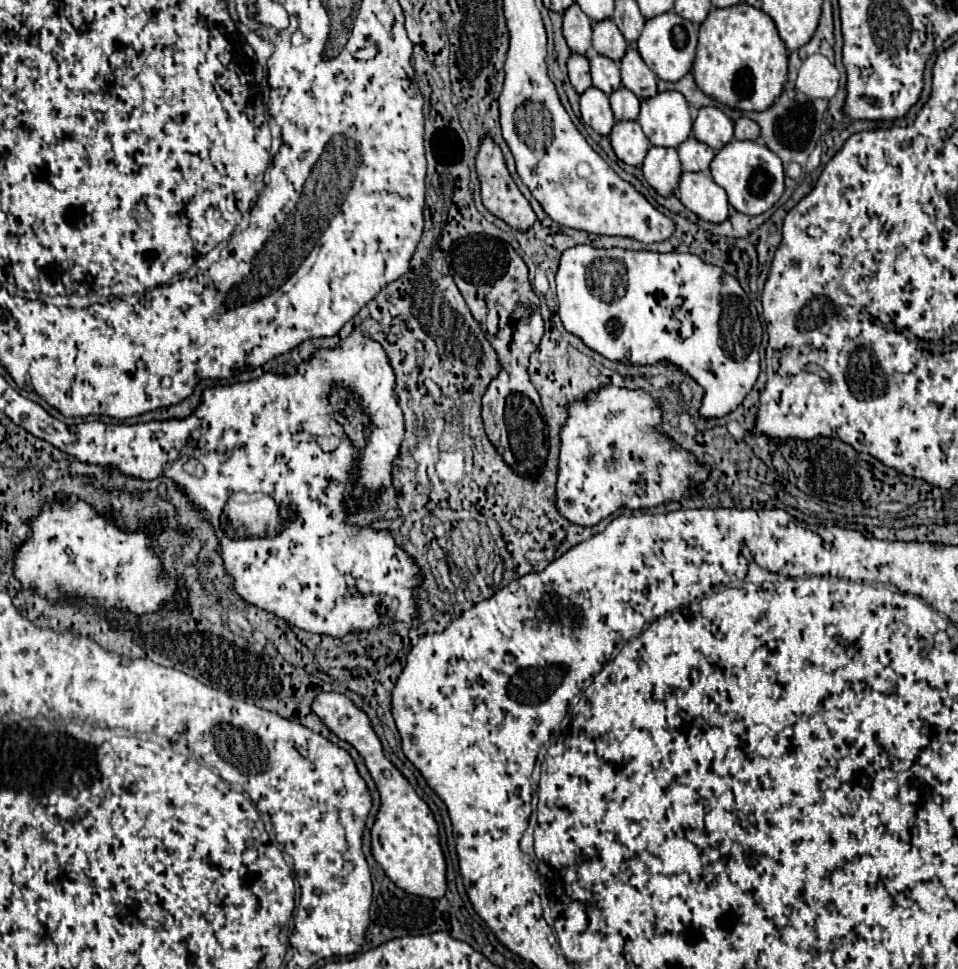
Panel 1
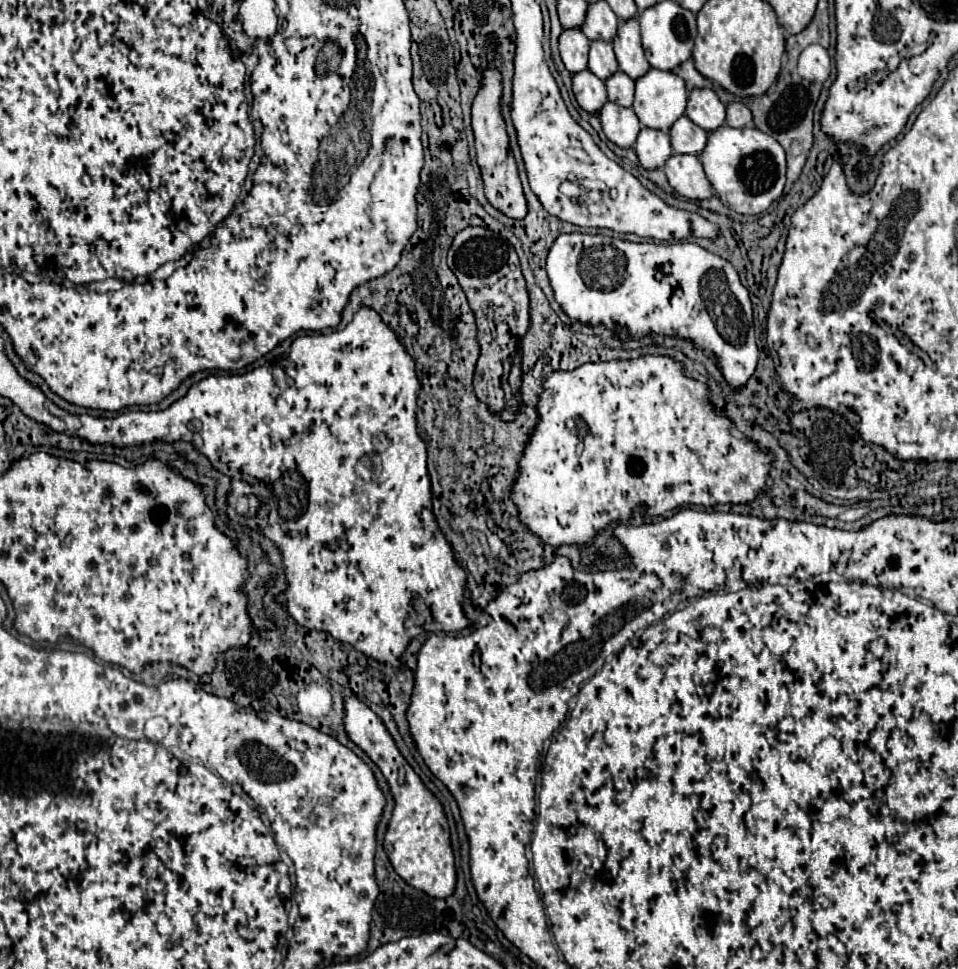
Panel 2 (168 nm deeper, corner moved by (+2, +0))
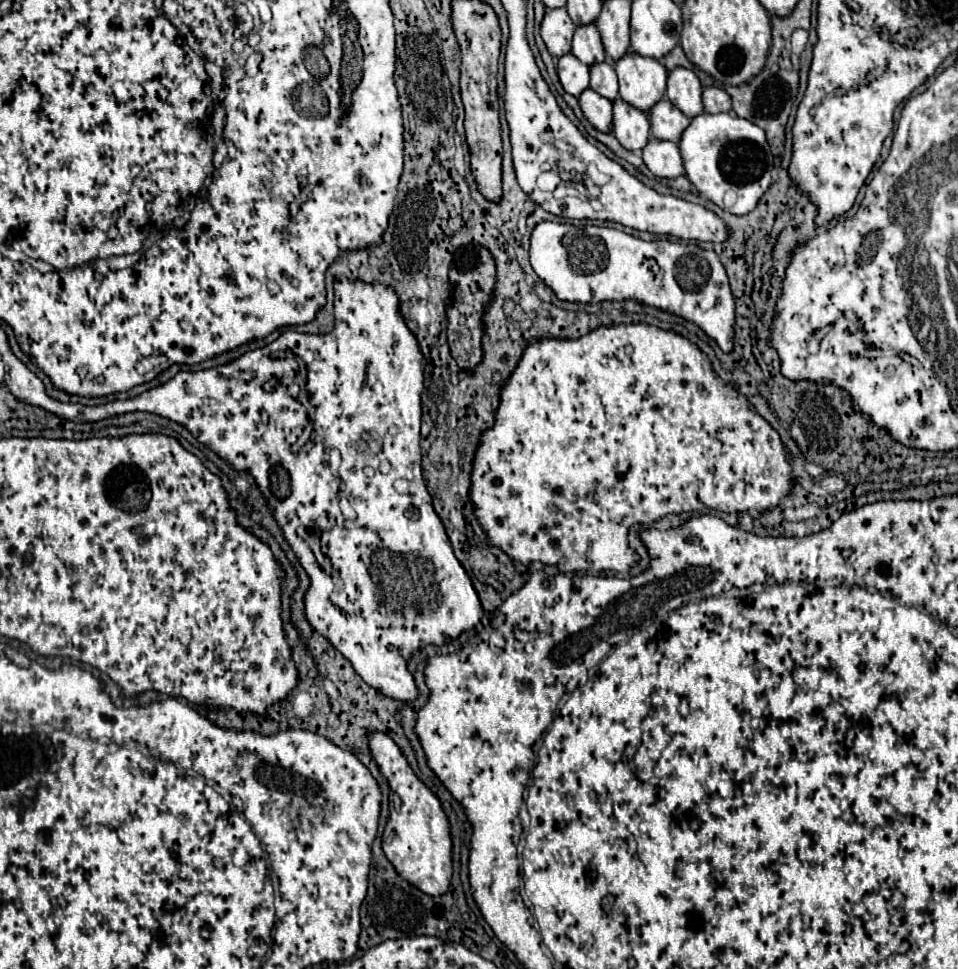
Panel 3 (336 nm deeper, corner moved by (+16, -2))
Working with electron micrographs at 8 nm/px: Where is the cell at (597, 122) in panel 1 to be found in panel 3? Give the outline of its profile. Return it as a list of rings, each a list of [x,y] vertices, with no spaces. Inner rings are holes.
[[[570,53],[562,55],[556,63],[556,71],[558,71],[560,83],[566,93],[578,97],[588,87],[588,81],[590,81],[588,65],[580,63],[574,55],[570,55]]]

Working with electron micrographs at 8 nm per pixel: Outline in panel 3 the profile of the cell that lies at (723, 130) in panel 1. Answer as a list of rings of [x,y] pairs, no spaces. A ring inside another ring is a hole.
[[[674,67],[668,71],[666,97],[686,115],[696,117],[704,111],[702,107],[702,85],[694,71],[684,67]]]

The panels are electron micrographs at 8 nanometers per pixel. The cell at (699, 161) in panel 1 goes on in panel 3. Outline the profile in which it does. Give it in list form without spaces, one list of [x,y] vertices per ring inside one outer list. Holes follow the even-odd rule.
[[[660,99],[660,103],[656,103],[652,107],[652,111],[648,113],[650,117],[650,131],[656,139],[664,139],[664,141],[680,141],[682,131],[688,127],[690,119],[672,103],[668,103],[668,99]]]

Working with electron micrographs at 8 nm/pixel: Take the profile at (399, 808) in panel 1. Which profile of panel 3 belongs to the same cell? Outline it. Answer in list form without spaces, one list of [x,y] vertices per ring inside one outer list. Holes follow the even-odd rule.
[[[370,733],[370,751],[388,779],[394,795],[400,797],[400,811],[392,809],[382,837],[382,849],[394,869],[420,891],[436,897],[444,895],[452,879],[452,837],[450,823],[440,799],[416,777],[400,747],[384,733]]]

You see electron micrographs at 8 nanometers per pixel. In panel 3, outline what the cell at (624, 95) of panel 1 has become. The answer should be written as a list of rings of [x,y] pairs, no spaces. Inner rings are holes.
[[[594,63],[590,67],[590,87],[602,97],[614,101],[618,97],[618,79],[614,67],[608,63]]]

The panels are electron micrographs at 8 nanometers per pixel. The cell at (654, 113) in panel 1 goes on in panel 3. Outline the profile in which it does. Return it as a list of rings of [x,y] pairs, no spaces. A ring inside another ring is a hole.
[[[628,51],[614,63],[614,69],[618,73],[620,97],[644,113],[664,97],[668,71],[658,59]]]

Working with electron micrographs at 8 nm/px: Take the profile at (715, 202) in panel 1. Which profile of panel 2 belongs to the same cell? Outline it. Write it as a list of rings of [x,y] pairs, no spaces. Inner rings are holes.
[[[672,153],[664,165],[664,173],[672,189],[690,201],[704,201],[714,197],[714,189],[706,179],[702,163],[694,155]]]

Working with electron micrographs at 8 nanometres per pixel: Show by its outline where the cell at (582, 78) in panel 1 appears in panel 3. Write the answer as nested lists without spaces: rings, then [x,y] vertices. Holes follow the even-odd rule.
[[[564,7],[546,9],[542,21],[542,39],[554,57],[562,57],[570,51],[574,29],[576,25],[572,23]]]

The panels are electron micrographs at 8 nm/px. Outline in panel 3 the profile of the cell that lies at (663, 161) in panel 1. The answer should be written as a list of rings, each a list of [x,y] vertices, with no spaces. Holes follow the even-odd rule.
[[[624,99],[612,101],[612,131],[616,139],[630,151],[640,151],[650,137],[650,121],[648,115],[630,103],[624,103]]]

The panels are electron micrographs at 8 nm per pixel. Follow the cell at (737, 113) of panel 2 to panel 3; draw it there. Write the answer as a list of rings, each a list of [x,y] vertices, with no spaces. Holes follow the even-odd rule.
[[[708,85],[702,89],[702,103],[706,113],[720,113],[720,111],[730,111],[732,109],[732,99],[730,95],[716,85]]]

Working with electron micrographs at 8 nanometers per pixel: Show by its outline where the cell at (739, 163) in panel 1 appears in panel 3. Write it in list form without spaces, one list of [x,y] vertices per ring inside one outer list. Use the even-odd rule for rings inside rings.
[[[734,111],[716,115],[700,113],[692,117],[690,125],[682,131],[678,147],[690,183],[720,209],[734,215],[750,213],[772,181],[770,169],[774,159],[764,131],[754,123],[748,123],[748,119],[740,119]],[[728,191],[732,191],[736,197],[736,201],[730,205],[724,201]]]

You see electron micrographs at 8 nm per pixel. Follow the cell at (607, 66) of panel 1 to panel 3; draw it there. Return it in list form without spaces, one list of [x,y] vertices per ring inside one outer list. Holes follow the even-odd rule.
[[[594,23],[576,27],[574,37],[572,37],[572,53],[586,65],[594,65],[606,59],[604,45]]]

